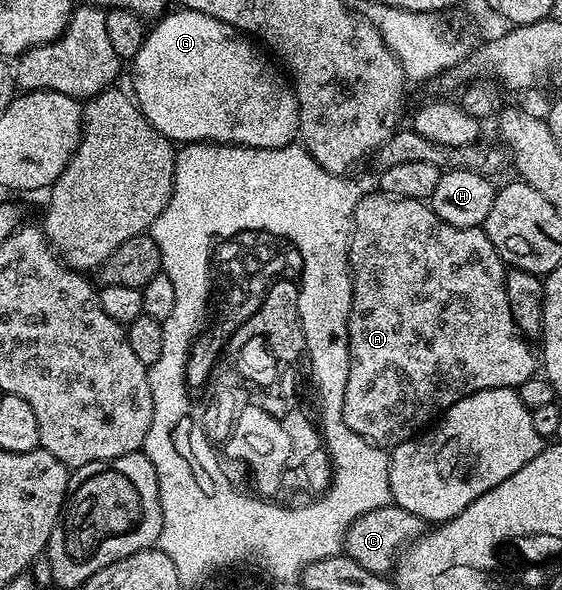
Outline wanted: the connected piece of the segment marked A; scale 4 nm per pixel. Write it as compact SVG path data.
M381 190L367 191L356 202L354 211L354 230L350 234L350 271L354 282L354 297L348 318L348 334L350 335L350 369L348 382L344 386L344 422L352 430L365 436L375 448L393 450L397 444L412 440L431 422L451 408L460 398L473 392L494 388L513 388L517 390L521 384L535 375L536 352L525 336L519 332L512 318L512 310L508 310L508 294L506 293L507 269L498 257L498 252L486 236L482 228L457 228L448 226L430 209L429 203L421 200L405 200L399 196L387 196Z

